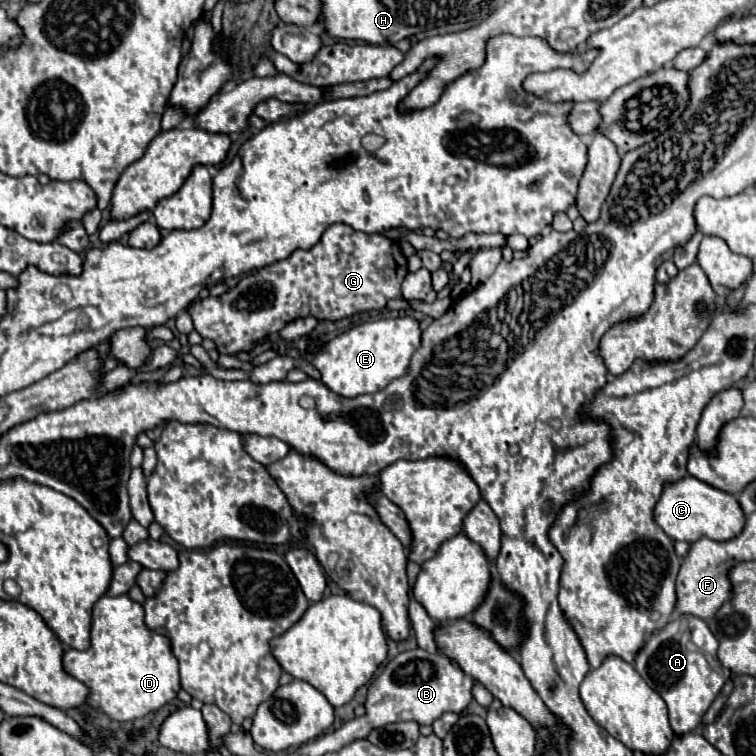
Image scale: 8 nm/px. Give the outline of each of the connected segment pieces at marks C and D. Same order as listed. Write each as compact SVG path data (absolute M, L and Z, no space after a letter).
M686 476L674 484L664 486L662 498L654 508L654 520L672 540L686 540L690 544L702 536L718 542L732 540L742 532L746 524L742 506L732 494L718 490L694 476Z
M128 594L102 596L92 608L92 646L84 652L66 650L64 670L90 688L88 704L112 720L136 720L156 712L176 698L180 690L178 660L170 652L170 640L150 632L144 624L144 608Z

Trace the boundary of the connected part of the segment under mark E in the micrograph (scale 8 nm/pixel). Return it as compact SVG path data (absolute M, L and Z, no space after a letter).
M410 316L382 318L364 322L332 338L318 352L310 352L308 362L320 372L322 384L344 398L372 394L386 388L392 380L410 372L410 358L420 348L420 328Z

